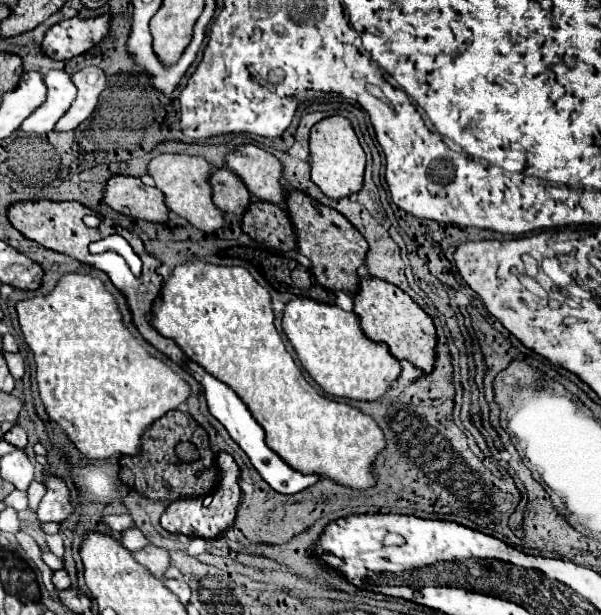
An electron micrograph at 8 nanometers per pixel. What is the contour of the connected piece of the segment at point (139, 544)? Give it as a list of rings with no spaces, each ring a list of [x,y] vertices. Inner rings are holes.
[[[135,526],[129,528],[125,534],[127,534],[127,536],[123,536],[121,542],[127,546],[129,552],[135,552],[135,550],[139,550],[139,548],[143,548],[143,546],[147,544],[147,538],[145,538],[143,532],[141,532],[139,528],[135,528]]]

